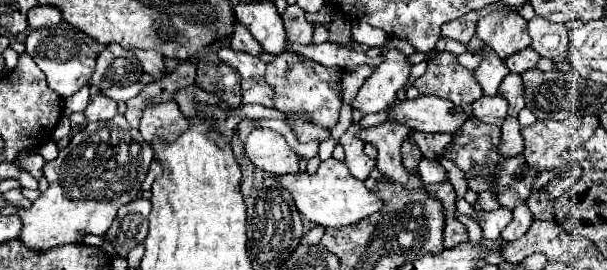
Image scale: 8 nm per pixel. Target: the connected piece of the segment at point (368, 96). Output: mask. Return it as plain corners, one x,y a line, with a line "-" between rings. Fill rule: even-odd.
387,51
385,61
373,71
373,75
357,91
351,107
363,115
385,109
395,93
405,85
411,65
405,61
405,55
399,51

